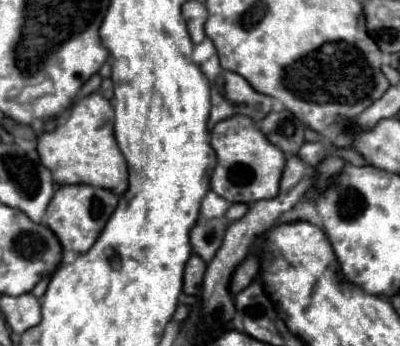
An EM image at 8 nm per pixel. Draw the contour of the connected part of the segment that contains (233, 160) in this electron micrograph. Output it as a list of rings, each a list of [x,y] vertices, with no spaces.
[[[233,115],[219,121],[211,131],[211,147],[217,153],[217,167],[211,175],[211,189],[229,203],[255,203],[279,193],[279,179],[285,167],[285,153],[275,149],[261,129],[247,115]]]

